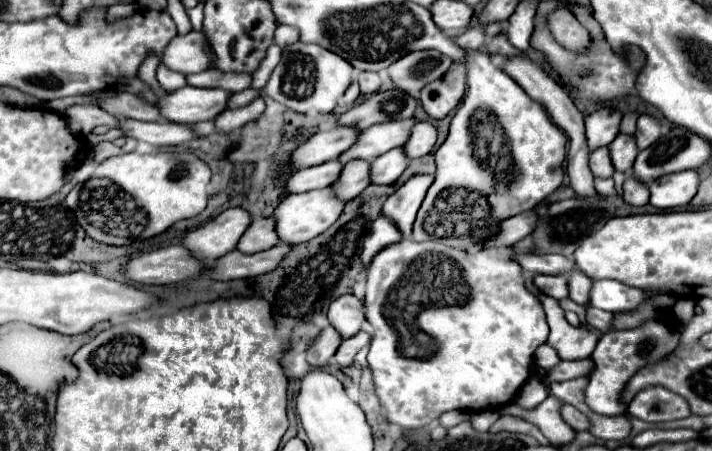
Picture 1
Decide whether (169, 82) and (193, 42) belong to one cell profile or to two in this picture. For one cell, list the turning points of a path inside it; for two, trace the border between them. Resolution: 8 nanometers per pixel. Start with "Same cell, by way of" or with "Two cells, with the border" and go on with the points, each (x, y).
Two cells, with the border (161, 61), (162, 63), (164, 63), (164, 65), (167, 65), (174, 71), (184, 72), (184, 75), (187, 76)

